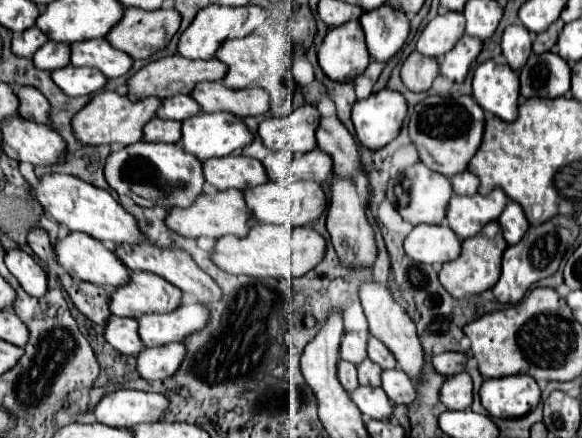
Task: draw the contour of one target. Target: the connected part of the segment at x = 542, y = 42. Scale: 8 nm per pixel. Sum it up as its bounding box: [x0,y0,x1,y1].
[533,19,565,55]

